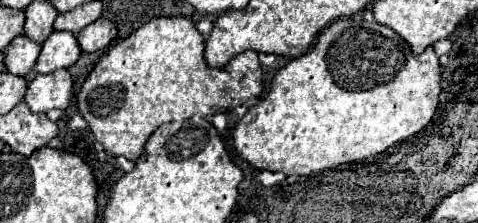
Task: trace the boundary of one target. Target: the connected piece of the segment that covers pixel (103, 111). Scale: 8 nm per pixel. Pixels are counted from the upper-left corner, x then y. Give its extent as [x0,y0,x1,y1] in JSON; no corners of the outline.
[78,17,264,161]

